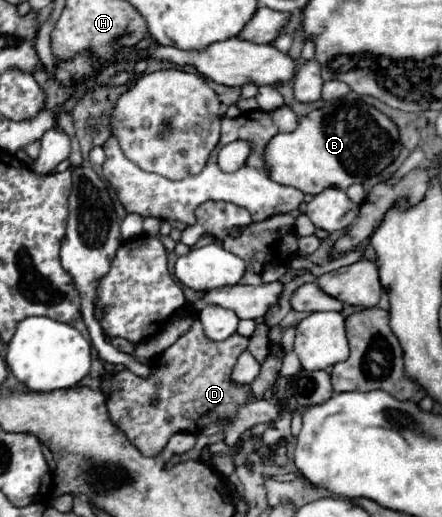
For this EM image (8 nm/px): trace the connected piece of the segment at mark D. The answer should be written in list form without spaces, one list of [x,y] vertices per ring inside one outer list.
[[[195,319],[185,335],[181,335],[169,349],[149,363],[149,377],[137,377],[129,369],[111,373],[111,397],[107,401],[111,421],[145,457],[155,457],[175,433],[185,431],[197,435],[211,423],[233,421],[239,407],[243,407],[251,395],[261,399],[267,389],[275,387],[277,397],[283,403],[287,385],[287,379],[279,375],[281,359],[285,355],[283,349],[267,355],[267,359],[261,363],[261,373],[251,383],[241,385],[231,381],[233,365],[247,345],[249,337],[239,333],[233,333],[225,341],[211,341],[205,337],[201,321]]]

